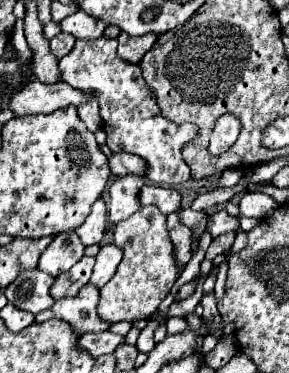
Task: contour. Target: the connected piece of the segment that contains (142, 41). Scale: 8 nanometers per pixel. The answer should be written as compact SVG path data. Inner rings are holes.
M126 33L118 35L118 57L128 61L128 63L140 63L140 59L144 57L144 53L154 45L156 35L154 33L146 33L140 37L130 37Z

